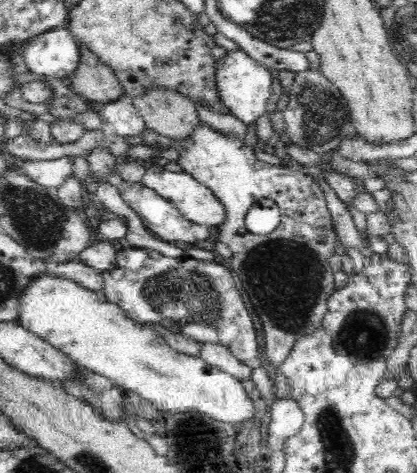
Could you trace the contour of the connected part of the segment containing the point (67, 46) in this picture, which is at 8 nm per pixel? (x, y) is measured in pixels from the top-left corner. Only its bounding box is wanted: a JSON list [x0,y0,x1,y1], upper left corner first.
[26,30,80,78]

